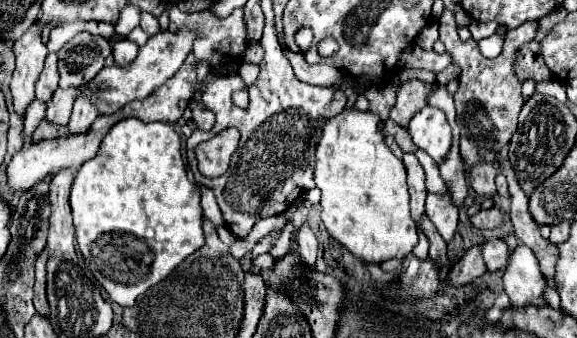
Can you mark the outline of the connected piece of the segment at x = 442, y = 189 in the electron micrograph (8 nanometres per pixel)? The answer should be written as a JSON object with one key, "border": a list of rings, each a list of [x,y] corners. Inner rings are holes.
{"border":[[[419,149],[415,155],[417,155],[419,163],[421,163],[423,169],[425,169],[425,175],[427,175],[427,191],[429,191],[429,193],[437,193],[437,195],[445,195],[445,193],[447,193],[447,185],[445,185],[443,179],[439,177],[437,163],[435,163],[423,149]]]}

